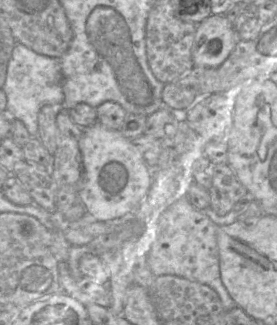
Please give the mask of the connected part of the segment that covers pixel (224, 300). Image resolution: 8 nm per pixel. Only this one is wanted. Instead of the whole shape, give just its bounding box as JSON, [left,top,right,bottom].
[146,198,236,308]

